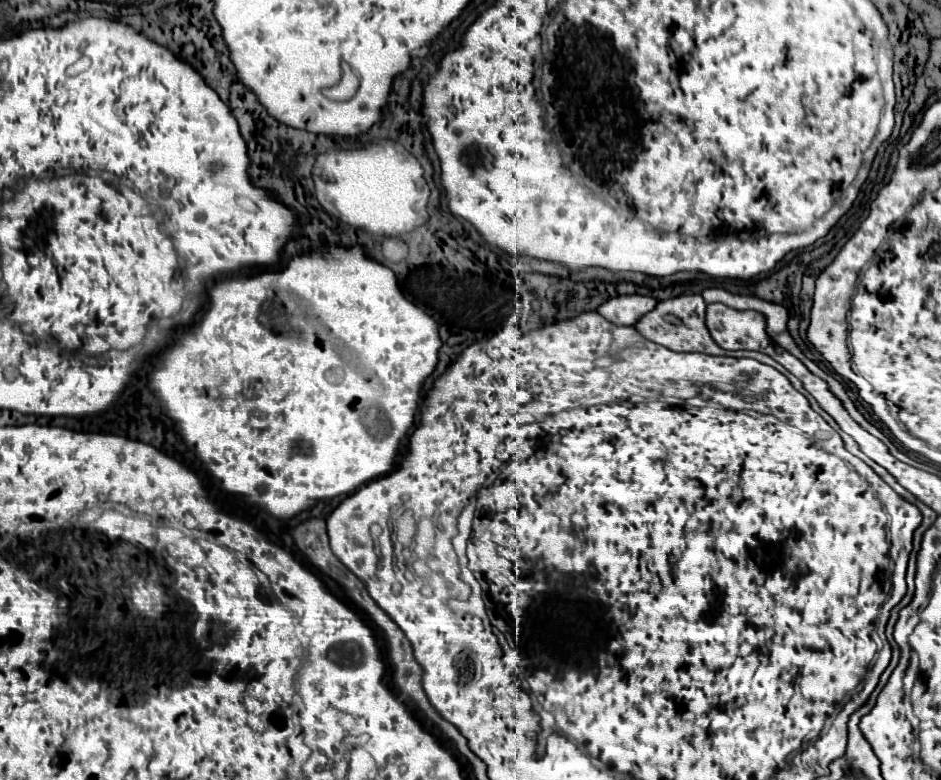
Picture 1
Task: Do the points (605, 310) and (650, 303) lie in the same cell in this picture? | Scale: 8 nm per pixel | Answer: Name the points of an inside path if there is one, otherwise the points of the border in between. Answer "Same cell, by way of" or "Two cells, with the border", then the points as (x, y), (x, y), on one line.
Same cell, by way of (609, 309)

